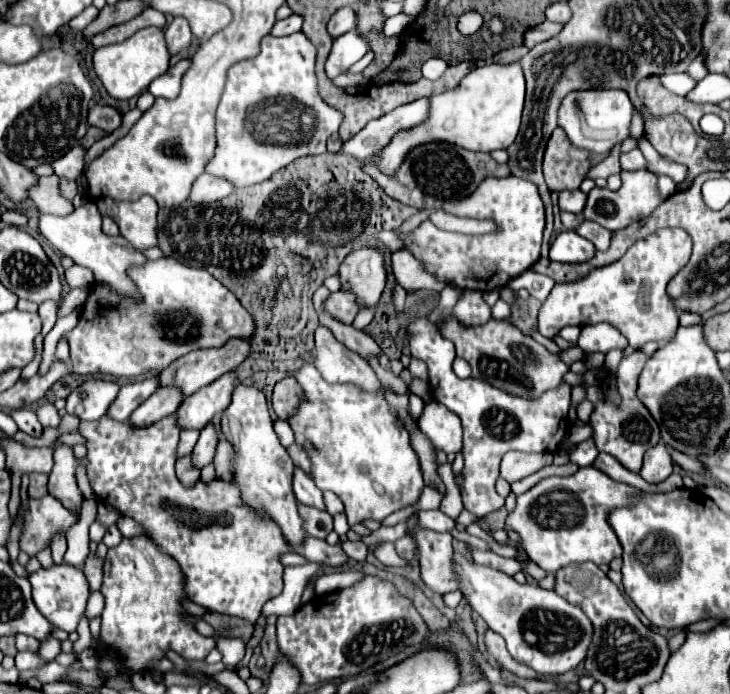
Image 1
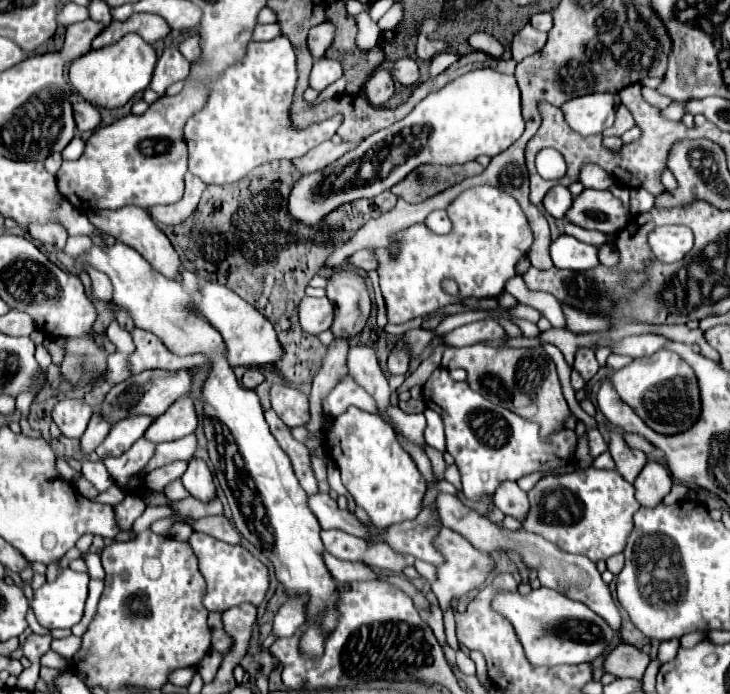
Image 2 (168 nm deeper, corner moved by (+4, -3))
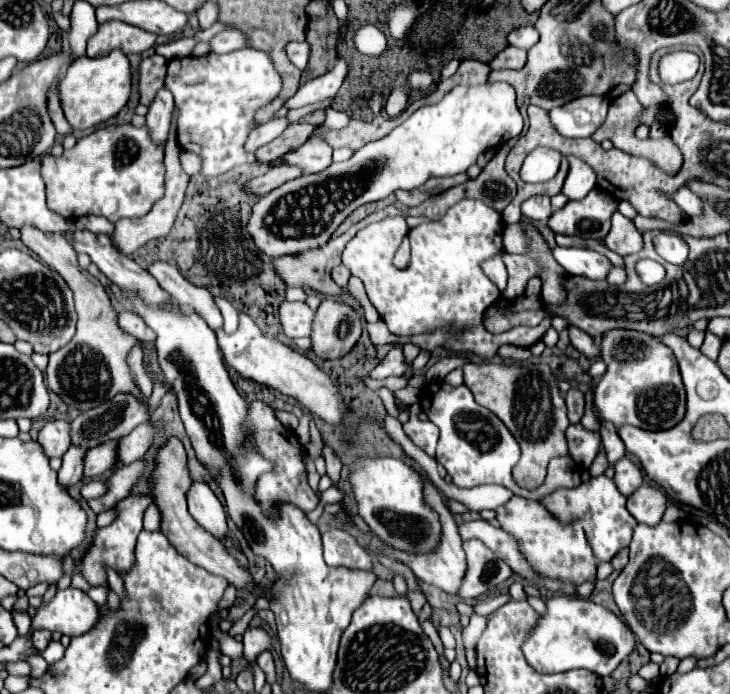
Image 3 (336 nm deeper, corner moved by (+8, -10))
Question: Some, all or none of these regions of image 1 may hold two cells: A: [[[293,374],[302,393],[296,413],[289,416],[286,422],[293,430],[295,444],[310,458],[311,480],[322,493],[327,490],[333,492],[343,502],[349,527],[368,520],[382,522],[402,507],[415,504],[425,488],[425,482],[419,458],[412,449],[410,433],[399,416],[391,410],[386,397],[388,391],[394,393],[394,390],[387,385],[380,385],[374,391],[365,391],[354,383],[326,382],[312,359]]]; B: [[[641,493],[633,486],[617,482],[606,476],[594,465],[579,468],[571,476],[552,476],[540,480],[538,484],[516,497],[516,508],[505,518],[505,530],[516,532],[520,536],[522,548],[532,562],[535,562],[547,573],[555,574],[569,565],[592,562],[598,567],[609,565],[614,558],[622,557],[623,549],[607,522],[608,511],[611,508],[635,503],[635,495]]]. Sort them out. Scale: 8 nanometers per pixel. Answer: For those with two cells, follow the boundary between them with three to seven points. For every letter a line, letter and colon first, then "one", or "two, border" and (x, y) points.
A: one
B: one

